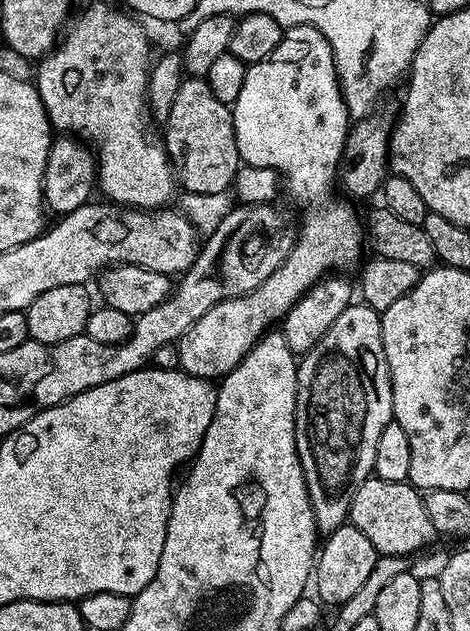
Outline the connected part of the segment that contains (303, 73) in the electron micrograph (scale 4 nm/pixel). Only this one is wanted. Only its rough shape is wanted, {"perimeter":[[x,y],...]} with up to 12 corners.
{"perimeter":[[289,25],[230,109],[241,163],[305,216],[289,258],[180,339],[220,380],[366,242],[338,182],[350,115],[318,28]]}

